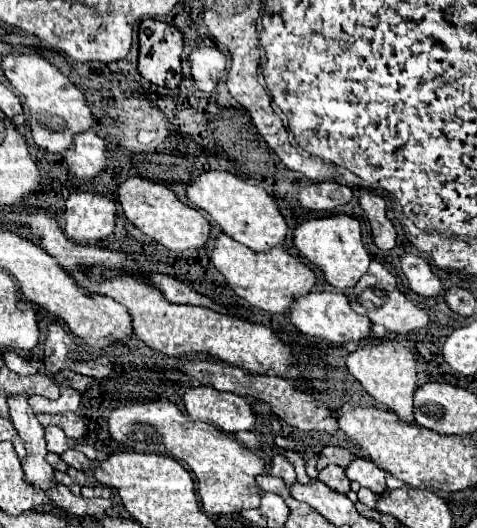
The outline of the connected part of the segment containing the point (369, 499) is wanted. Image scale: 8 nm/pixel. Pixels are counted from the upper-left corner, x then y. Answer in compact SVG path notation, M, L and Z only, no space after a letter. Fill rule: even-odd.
M361 487L359 488L359 492L357 492L357 496L359 502L365 504L365 506L375 509L380 494L375 494L375 492L371 492L371 490Z

